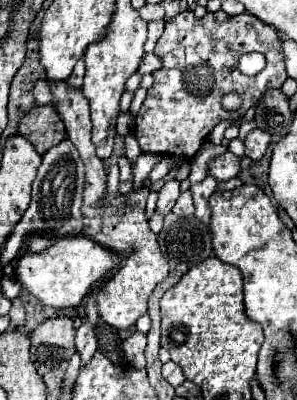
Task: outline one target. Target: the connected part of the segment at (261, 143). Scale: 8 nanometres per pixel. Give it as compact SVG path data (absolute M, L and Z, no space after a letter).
M255 128L245 138L245 156L249 156L251 160L261 160L265 156L269 142L271 142L271 136L267 132Z

